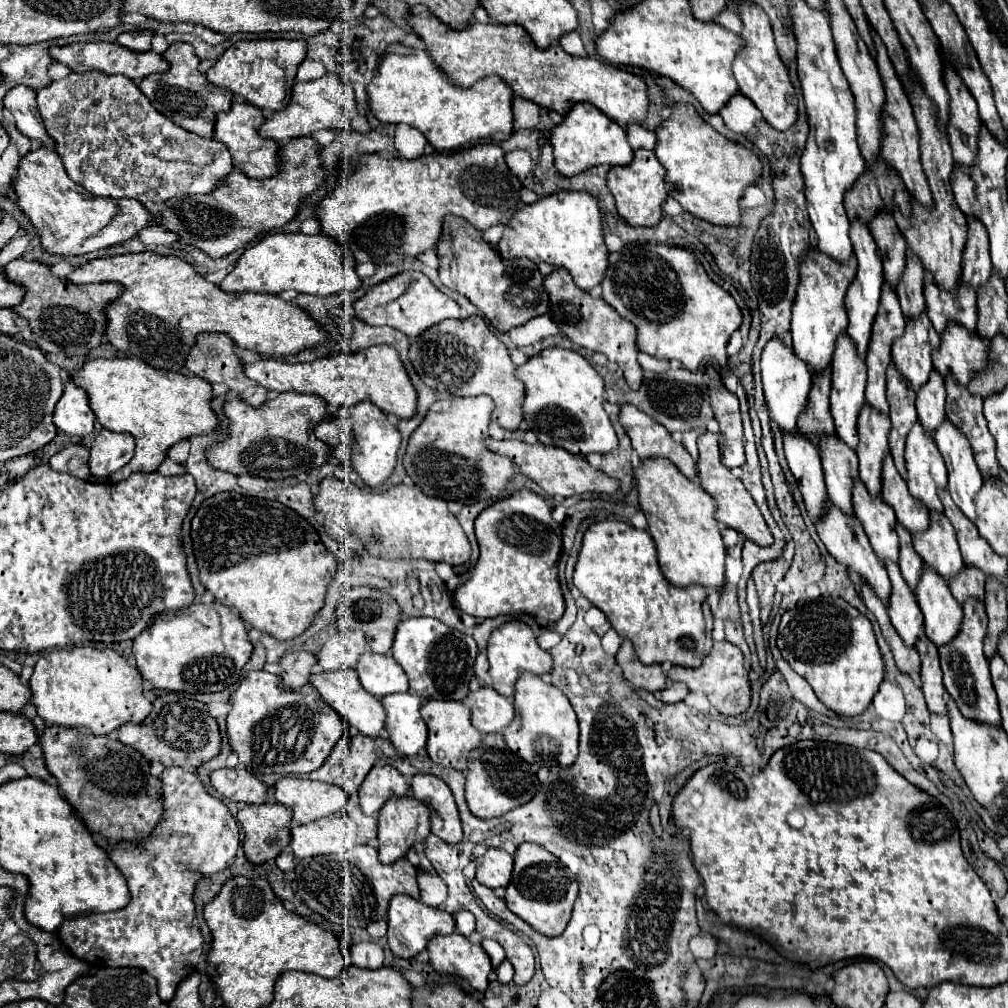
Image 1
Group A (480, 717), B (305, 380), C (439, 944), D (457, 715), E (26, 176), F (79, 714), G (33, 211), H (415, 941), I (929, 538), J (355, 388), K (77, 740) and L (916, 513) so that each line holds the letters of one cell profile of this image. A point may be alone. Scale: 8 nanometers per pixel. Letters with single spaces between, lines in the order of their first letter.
A
B J
C
D
E G
F
H
I
K
L

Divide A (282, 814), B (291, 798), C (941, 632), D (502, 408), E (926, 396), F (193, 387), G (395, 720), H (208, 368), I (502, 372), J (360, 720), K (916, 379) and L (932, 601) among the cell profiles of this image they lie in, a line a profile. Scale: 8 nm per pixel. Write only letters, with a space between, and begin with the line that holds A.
A
B
C L
D I
E
F
G
H
J
K

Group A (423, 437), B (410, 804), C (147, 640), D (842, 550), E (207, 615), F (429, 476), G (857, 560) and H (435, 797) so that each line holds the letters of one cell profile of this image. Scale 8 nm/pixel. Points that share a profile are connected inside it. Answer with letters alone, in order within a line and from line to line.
A F
B
C E
D G
H

